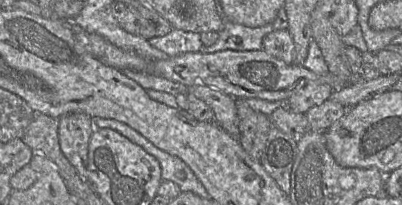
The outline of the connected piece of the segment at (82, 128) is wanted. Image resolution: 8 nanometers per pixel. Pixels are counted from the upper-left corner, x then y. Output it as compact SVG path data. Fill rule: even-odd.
M69 113L59 118L60 148L84 179L87 179L89 141L94 131L92 118L85 113Z

